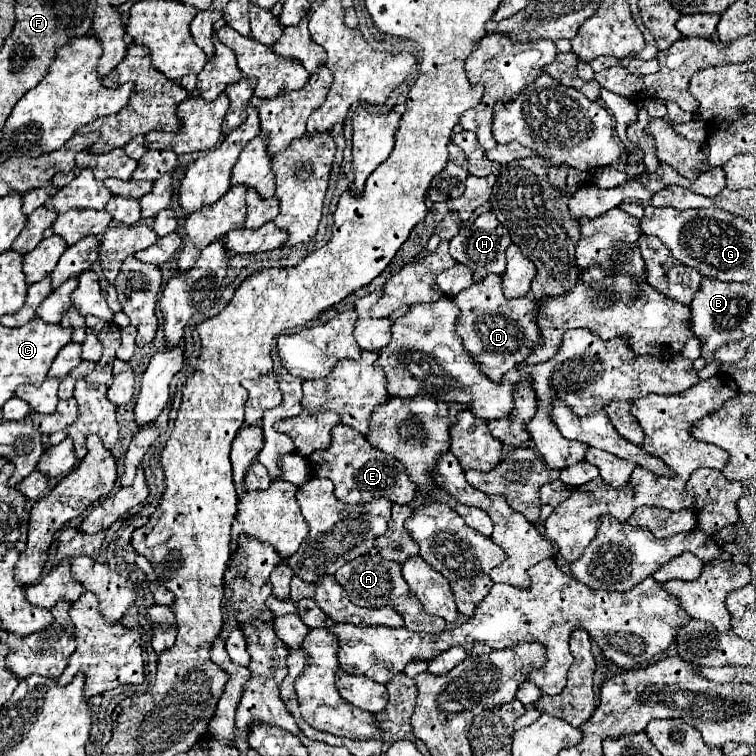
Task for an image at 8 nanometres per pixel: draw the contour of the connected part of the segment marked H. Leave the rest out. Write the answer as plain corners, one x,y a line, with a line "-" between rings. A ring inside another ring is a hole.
487,211
479,215
473,225
463,225
459,229
459,233
449,241
449,251
457,263
467,265
471,269
475,283
479,283
489,273
495,273
495,275
505,273
505,251
509,245
511,245
509,231
497,221
497,217
491,211

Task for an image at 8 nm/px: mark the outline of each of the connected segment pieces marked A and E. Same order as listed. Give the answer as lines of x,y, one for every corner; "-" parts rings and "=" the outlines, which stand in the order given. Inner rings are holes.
367,553
361,555
347,565
343,565
335,573
335,581
349,593
351,601
359,607
385,607
385,605
395,605
399,613
405,619
405,627
409,631
425,631
425,633
441,633
445,629
445,621
441,617
427,615
423,611
423,605
417,603
415,595
409,595
409,585
401,577
401,565
393,561
383,561
379,553
=
337,425
333,429
331,447
323,453
313,453
309,463
317,477
327,477
333,481
335,497
347,505
361,505
375,499
389,499
393,503
407,505
417,497
417,485
411,481
405,467
399,465
395,457
369,445
359,431
347,425

